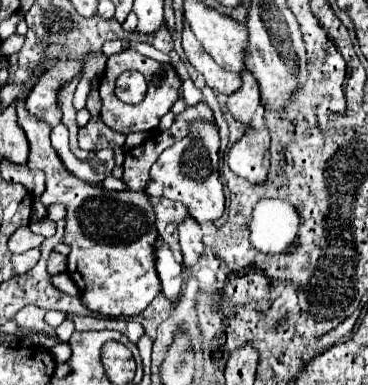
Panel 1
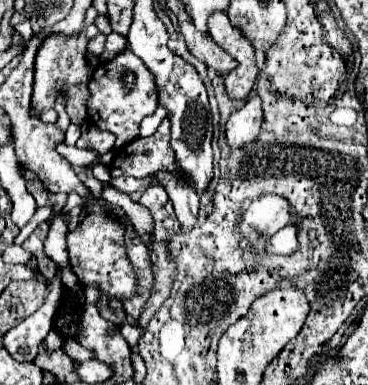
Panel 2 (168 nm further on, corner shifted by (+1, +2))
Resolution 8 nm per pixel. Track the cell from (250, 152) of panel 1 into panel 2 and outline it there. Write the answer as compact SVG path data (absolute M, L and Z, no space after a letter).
M248 97L246 103L234 111L226 121L226 137L228 145L232 149L244 147L244 143L250 143L258 137L262 125L262 109L260 109L260 97Z

